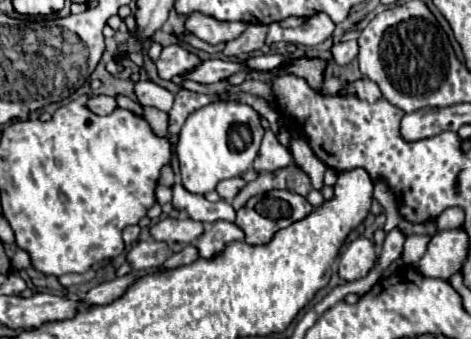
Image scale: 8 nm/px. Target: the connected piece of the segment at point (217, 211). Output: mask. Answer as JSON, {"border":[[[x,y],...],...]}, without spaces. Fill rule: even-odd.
{"border":[[[174,184],[172,190],[174,190],[172,206],[176,210],[184,210],[192,220],[198,220],[198,222],[216,222],[216,220],[234,222],[236,220],[236,210],[232,208],[232,204],[224,200],[208,202],[204,196],[190,194],[182,184]]]}

